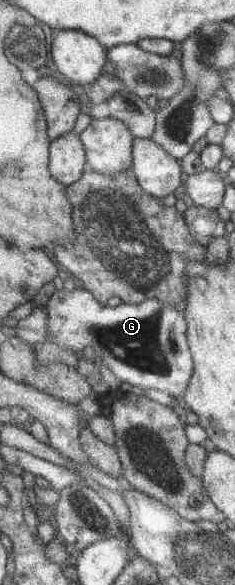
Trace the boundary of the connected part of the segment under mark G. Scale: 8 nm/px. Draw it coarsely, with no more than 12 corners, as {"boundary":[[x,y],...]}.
{"boundary":[[79,286],[44,304],[48,342],[91,347],[121,382],[183,396],[181,308],[113,307]]}

